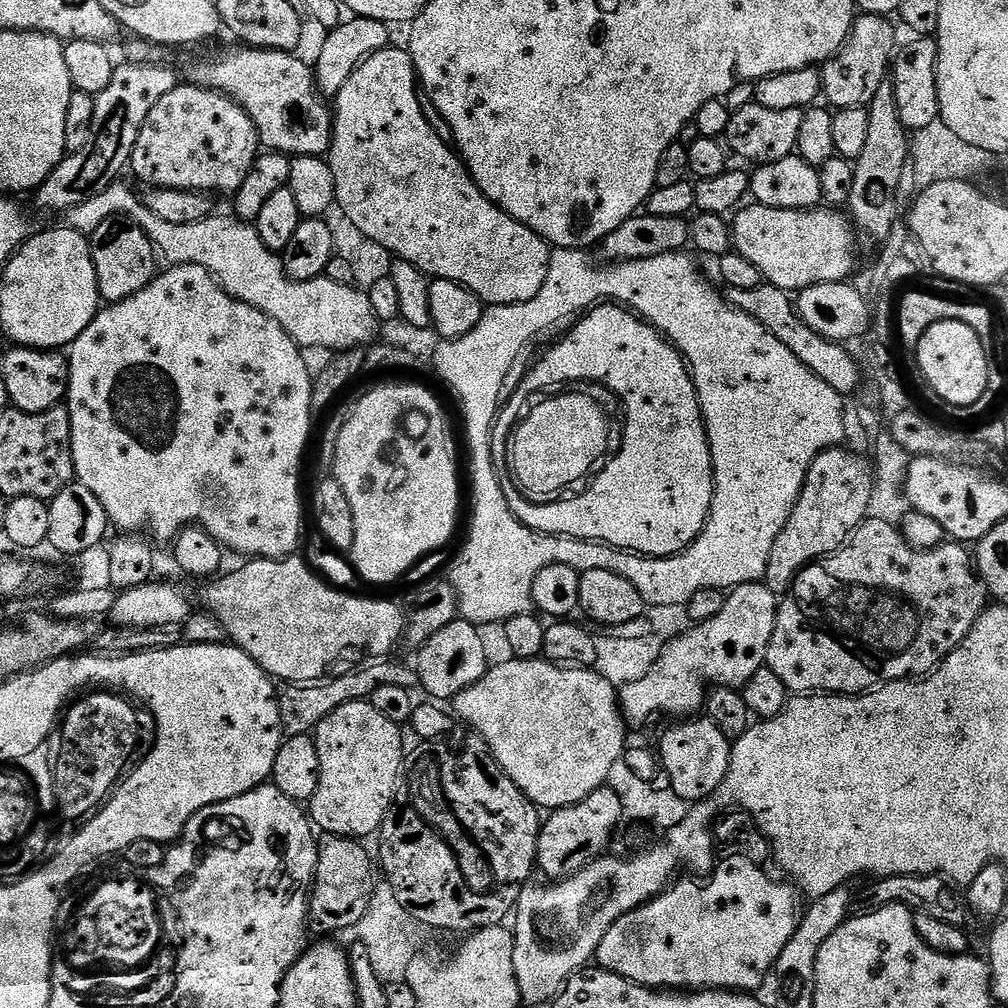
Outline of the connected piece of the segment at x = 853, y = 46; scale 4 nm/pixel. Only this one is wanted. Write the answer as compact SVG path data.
M857 15L840 53L823 65L822 96L829 100L827 103L833 109L867 108L874 94L878 94L878 86L889 79L894 53L898 48L892 22L887 16Z

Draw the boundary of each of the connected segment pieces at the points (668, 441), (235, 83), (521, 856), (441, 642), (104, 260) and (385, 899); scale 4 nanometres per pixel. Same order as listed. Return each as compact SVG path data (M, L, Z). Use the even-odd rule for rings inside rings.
M616 306L616 307L620 307L620 308L612 308L612 309L610 309L610 310L609 310L609 312L608 312L608 316L607 316L607 314L606 314L606 313L604 313L604 312L592 312L592 313L590 313L590 314L589 314L589 316L584 316L584 317L582 317L582 318L581 318L581 320L580 320L580 321L578 321L578 322L577 322L577 324L576 324L576 325L574 325L574 326L573 326L573 328L572 328L572 329L570 329L570 330L569 330L569 332L568 332L568 333L566 333L566 334L565 334L565 336L564 336L564 337L562 337L562 338L561 338L561 340L560 340L560 341L558 341L558 342L557 342L557 344L556 344L556 345L554 345L554 346L553 346L553 348L552 348L552 349L550 349L550 350L549 350L549 352L548 352L548 353L546 353L546 354L545 354L545 356L544 356L544 357L542 357L542 358L541 358L541 360L540 360L540 361L538 361L538 362L537 362L537 364L536 364L536 365L534 365L534 366L533 366L533 368L532 368L532 369L530 369L530 370L529 370L529 372L528 372L528 373L526 373L526 374L525 374L525 376L524 376L524 377L522 377L522 378L521 378L521 380L520 380L520 385L518 385L518 386L517 386L517 388L516 388L516 389L514 389L514 390L513 390L513 392L512 392L512 397L510 397L510 396L511 396L511 392L510 392L510 395L509 395L509 396L508 396L508 397L507 397L507 400L506 400L506 403L505 403L505 404L504 404L504 405L503 405L503 407L501 407L501 409L500 409L500 411L499 411L499 413L498 413L498 415L497 415L497 417L496 417L496 422L495 422L495 425L494 425L494 427L493 427L493 430L492 430L492 461L493 461L493 462L494 462L494 466L495 466L495 467L496 467L496 473L497 473L497 474L498 474L498 475L500 475L500 485L501 485L501 486L502 486L502 487L503 487L503 488L508 488L508 500L512 500L512 508L516 508L516 512L520 512L520 516L524 516L524 520L528 520L528 524L536 524L536 528L548 528L548 532L560 532L560 528L564 528L564 532L572 532L572 536L600 536L600 540L612 540L612 544L616 544L616 552L620 552L620 556L628 556L628 568L632 568L632 560L636 560L636 564L647 564L647 563L649 563L649 562L651 562L651 561L652 561L652 560L654 560L654 558L656 558L656 556L658 556L658 554L662 554L662 552L664 552L664 554L666 554L666 558L674 558L674 557L675 557L675 556L676 556L676 555L678 555L678 553L679 553L679 552L684 552L684 551L686 551L686 549L688 549L688 548L689 548L689 547L690 547L690 546L691 546L691 545L692 545L692 544L693 544L693 543L694 543L694 542L695 542L695 540L697 540L697 539L698 539L698 538L702 538L702 530L706 530L706 526L707 526L707 525L708 525L708 515L709 515L709 512L710 512L710 508L709 508L709 505L708 505L708 504L707 504L707 503L705 503L705 500L704 500L704 484L708 484L708 485L711 485L711 484L712 484L712 483L713 483L713 480L714 480L714 477L713 477L713 475L712 475L712 473L711 473L711 471L712 471L712 451L711 451L711 450L710 450L710 446L709 446L709 445L708 445L708 427L707 427L707 426L705 426L705 425L704 425L704 411L703 411L703 410L702 410L702 409L700 409L700 400L699 400L699 394L698 394L698 393L697 393L697 392L696 392L696 386L695 386L695 382L694 382L694 380L693 380L693 379L692 379L692 373L691 373L691 372L690 372L690 371L689 371L689 366L688 366L688 364L687 364L687 363L686 363L686 361L685 361L685 359L684 359L684 357L683 357L683 356L681 356L681 353L680 353L680 351L679 351L679 349L677 349L677 348L676 348L676 347L675 347L675 345L673 345L673 344L672 344L672 343L671 343L671 341L670 341L670 340L669 340L669 339L668 339L668 337L666 337L666 336L665 336L665 335L664 335L664 334L663 334L663 333L662 333L662 332L660 332L660 331L659 331L659 329L657 329L657 328L656 328L656 327L653 327L653 326L652 326L652 324L650 324L650 323L648 323L648 322L647 322L647 321L646 321L646 320L645 320L645 319L643 319L643 318L641 318L641 317L640 317L640 316L639 316L639 315L637 315L637 314L636 314L636 312L634 312L634 311L632 311L632 310L629 310L629 309L628 309L628 308L627 308L627 307L624 307L624 306ZM577 382L602 382L602 383L603 383L603 385L604 385L604 387L606 387L606 388L609 388L609 390L610 390L610 391L612 391L612 393L613 393L613 394L614 394L614 398L618 398L618 400L624 400L624 402L626 402L626 404L628 404L628 408L626 408L626 410L620 410L620 412L622 412L622 416L620 416L620 418L618 418L618 420L616 420L616 431L615 431L615 449L614 449L614 450L618 450L618 452L614 452L614 454L613 454L613 455L612 455L612 458L611 458L611 460L609 460L609 462L608 462L608 465L606 465L606 467L604 467L604 469L603 469L603 470L602 470L602 471L601 471L601 472L599 472L599 473L598 473L598 474L594 474L594 475L593 475L593 476L592 476L592 481L590 481L590 482L589 482L589 483L588 483L588 486L587 486L587 488L584 488L584 489L582 489L582 491L580 491L580 492L574 492L574 493L571 493L571 494L569 494L569 495L566 495L566 496L562 496L562 497L559 497L559 498L557 498L557 499L554 499L554 500L536 500L536 499L535 499L535 498L534 498L534 494L533 494L533 493L532 493L532 491L531 491L531 490L530 490L530 486L529 486L529 485L528 485L528 481L527 481L527 479L526 479L526 476L525 476L525 473L524 473L524 472L523 472L523 471L522 471L522 470L521 470L521 468L520 468L520 467L518 467L518 466L517 466L517 464L515 464L515 463L514 463L514 461L513 461L513 458L514 458L514 457L515 457L515 456L516 456L516 455L517 455L517 454L519 454L519 453L520 453L520 452L521 452L521 451L522 451L522 443L523 443L523 437L524 437L524 434L525 434L525 431L527 431L527 429L528 429L528 427L529 427L529 425L530 425L530 423L528 423L528 421L527 421L527 419L526 419L526 417L524 417L524 416L522 416L522 414L520 414L520 412L518 412L518 408L524 408L524 406L520 406L520 404L524 404L524 402L526 402L526 398L528 398L528 397L530 397L530 396L534 396L534 395L537 395L537 394L538 394L538 393L541 393L541 392L544 392L544 391L547 391L547 390L552 390L552 389L555 389L555 388L556 388L556 387L557 387L557 386L572 386L572 385L575 385L575 384L576 384L576 383L577 383ZM672 476L677 476L677 480L676 480L676 492L677 492L677 494L678 494L678 495L680 495L680 496L688 496L688 500L689 500L689 502L690 502L690 503L692 503L692 504L700 504L700 503L702 503L702 502L703 502L703 500L704 500L704 504L700 504L700 505L698 505L698 506L697 506L697 508L696 508L696 512L697 512L697 514L698 514L698 515L700 515L700 516L696 516L696 512L695 512L695 510L694 510L694 509L692 509L692 508L691 508L691 506L690 506L690 505L688 505L688 504L684 504L684 505L682 505L682 506L681 506L681 508L680 508L680 516L681 516L681 517L680 517L680 516L679 516L679 514L678 514L678 513L676 513L676 512L648 512L648 508L664 508L664 507L666 507L666 506L667 506L667 504L668 504L668 491L670 491L670 490L671 490L671 488L672 488L672 484L671 484L671 480L672 480Z
M235 46L229 52L224 52L221 54L217 60L212 60L209 64L200 64L196 69L193 70L191 79L195 81L199 87L202 88L211 88L213 92L221 92L224 96L229 96L235 104L243 110L247 116L249 116L254 122L256 127L256 132L260 136L261 145L267 151L270 152L279 152L289 158L295 158L298 156L319 156L323 157L327 153L328 149L332 146L332 118L333 113L330 111L329 105L328 108L321 100L321 97L318 95L316 90L316 77L314 75L313 69L310 67L309 61L308 64L304 60L299 60L299 55L293 54L291 52L270 52L262 48L250 48L247 46Z
M513 781L500 782L500 788L492 792L494 794L488 802L488 810L494 816L490 822L490 830L494 830L494 836L480 836L480 844L488 848L488 856L492 856L492 864L496 864L496 876L504 880L504 884L519 884L522 888L529 883L528 878L535 869L542 816L536 805L526 799L518 786L514 786Z
M457 618L450 626L442 626L425 644L419 645L420 657L414 660L419 687L429 692L437 701L451 701L462 690L474 686L474 682L487 674L490 667L488 648L480 637L481 629L469 620Z
M105 222L98 226L96 232L90 236L92 246L92 261L94 262L94 270L98 278L98 290L100 291L101 301L108 304L119 304L120 301L130 298L134 294L138 294L146 285L152 283L158 275L158 267L156 268L156 256L158 260L158 252L154 247L148 233L144 232L140 226L135 223L128 224L123 228L115 222Z
M377 881L373 885L366 914L358 921L354 932L355 935L358 934L357 941L366 946L366 952L370 955L370 964L385 985L405 981L406 970L409 969L409 964L416 955L413 946L415 930L413 922L412 916L398 901L394 888L388 881Z

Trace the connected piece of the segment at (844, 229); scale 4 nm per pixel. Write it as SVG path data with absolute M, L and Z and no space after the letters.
M753 203L752 208L748 207L741 207L735 213L736 221L731 221L732 246L736 254L758 268L767 283L778 286L783 292L796 294L801 288L809 288L815 284L838 284L847 281L848 275L855 270L858 244L854 239L854 229L845 217L843 220L839 216L839 211L783 210L763 208L757 203Z

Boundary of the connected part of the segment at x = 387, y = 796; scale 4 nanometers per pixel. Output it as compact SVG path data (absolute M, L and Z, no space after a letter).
M367 699L338 706L317 725L314 739L318 750L320 777L318 790L310 801L310 820L321 833L363 838L371 832L381 831L382 825L389 819L388 807L393 807L396 785L400 783L400 773L406 764L404 736L400 732L403 732L401 725L378 714L378 710L374 710Z

